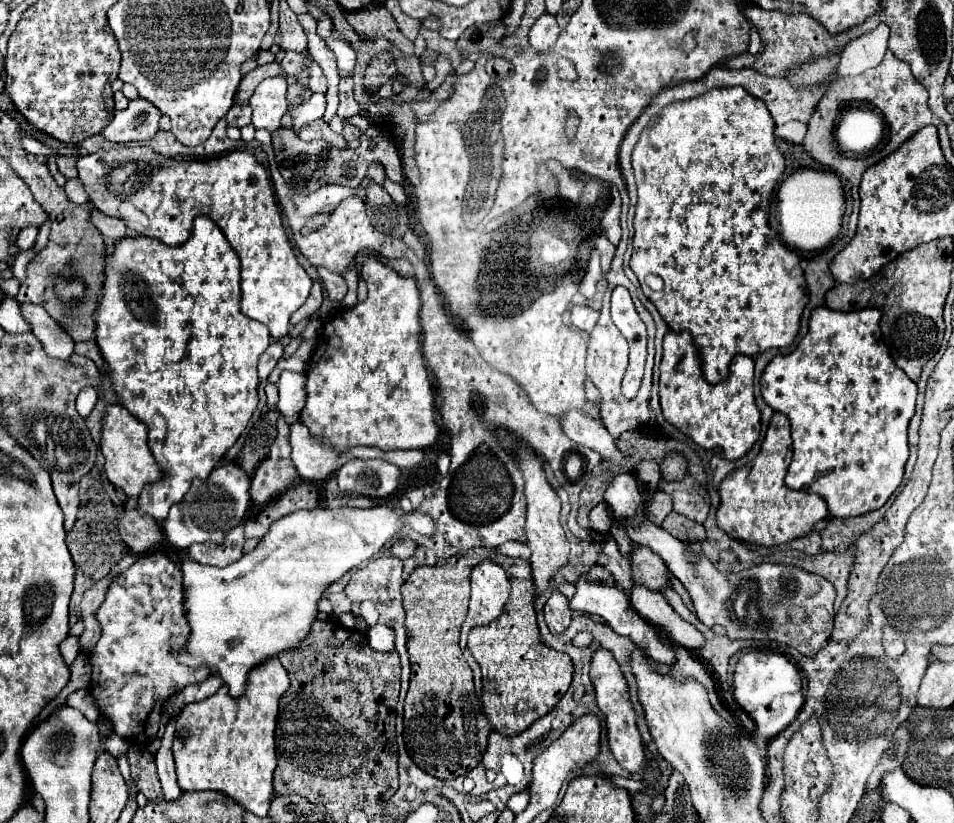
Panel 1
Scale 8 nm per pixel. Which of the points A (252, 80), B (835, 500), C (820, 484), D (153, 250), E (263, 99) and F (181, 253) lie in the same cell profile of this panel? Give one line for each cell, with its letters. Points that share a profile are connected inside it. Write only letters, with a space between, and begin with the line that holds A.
A
B C
D F
E

